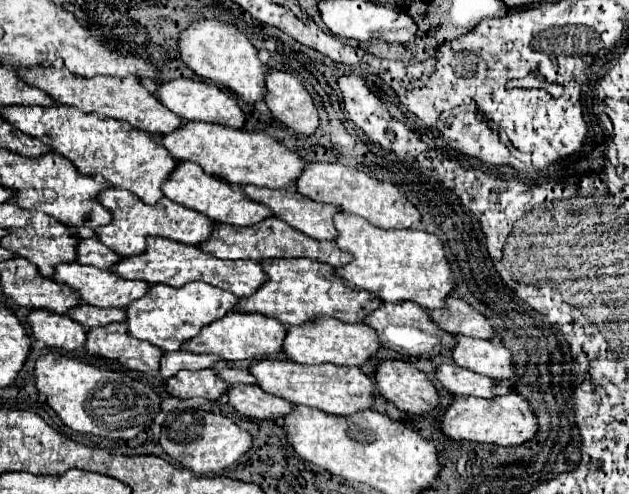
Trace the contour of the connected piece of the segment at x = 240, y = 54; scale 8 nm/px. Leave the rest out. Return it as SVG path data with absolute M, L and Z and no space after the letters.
M201 20L183 30L179 40L181 60L201 78L217 82L237 94L245 104L255 104L265 98L265 68L257 56L255 46L233 24L217 20Z

